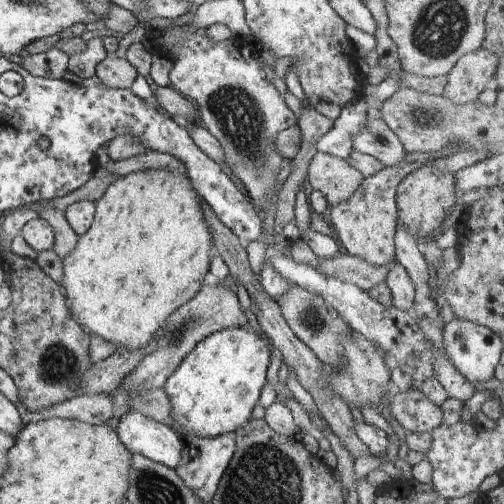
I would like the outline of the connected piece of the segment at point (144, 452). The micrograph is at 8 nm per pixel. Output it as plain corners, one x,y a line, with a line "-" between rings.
128,410
116,423
117,435
131,453
138,453
154,462
175,468
180,457
185,457
185,441
168,424
144,417
138,411

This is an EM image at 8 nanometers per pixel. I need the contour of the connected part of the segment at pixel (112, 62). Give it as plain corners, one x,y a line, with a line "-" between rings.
106,57
96,66
95,75
104,86
113,89
130,89
138,74
126,59

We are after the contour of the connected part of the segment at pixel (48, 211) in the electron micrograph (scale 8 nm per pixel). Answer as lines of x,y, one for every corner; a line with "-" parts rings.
45,208
38,213
40,218
46,219
52,225
55,232
53,250
64,260
76,248
79,236
69,225
65,213
60,209

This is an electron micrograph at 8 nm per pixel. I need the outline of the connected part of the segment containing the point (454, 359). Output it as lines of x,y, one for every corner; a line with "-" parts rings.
456,316
443,328
445,347
452,364
470,382
482,382
494,376
502,356
502,340
493,329

